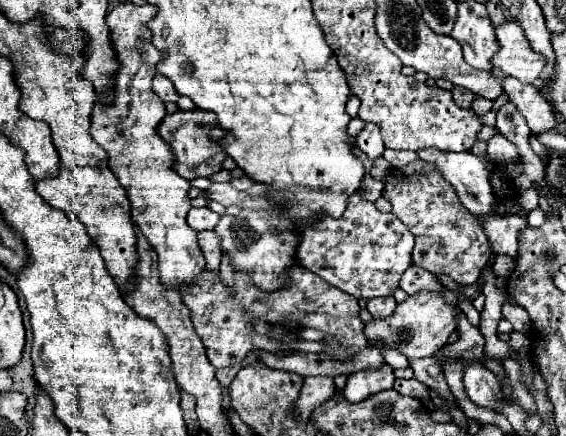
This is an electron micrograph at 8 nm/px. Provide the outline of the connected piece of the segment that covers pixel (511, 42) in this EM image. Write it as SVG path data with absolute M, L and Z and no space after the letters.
M503 22L495 26L495 38L499 42L499 52L491 58L491 64L505 76L533 84L543 70L545 60L527 48L527 40L523 40L523 28L513 22Z

